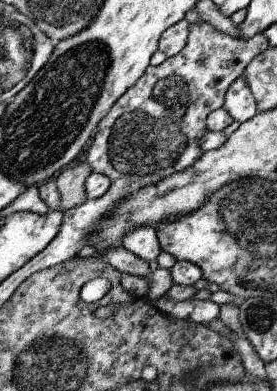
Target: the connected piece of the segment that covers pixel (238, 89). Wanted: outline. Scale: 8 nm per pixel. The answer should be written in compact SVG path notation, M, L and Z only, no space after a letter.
M242 76L226 89L221 108L238 123L248 120L257 113L254 97L249 93Z

